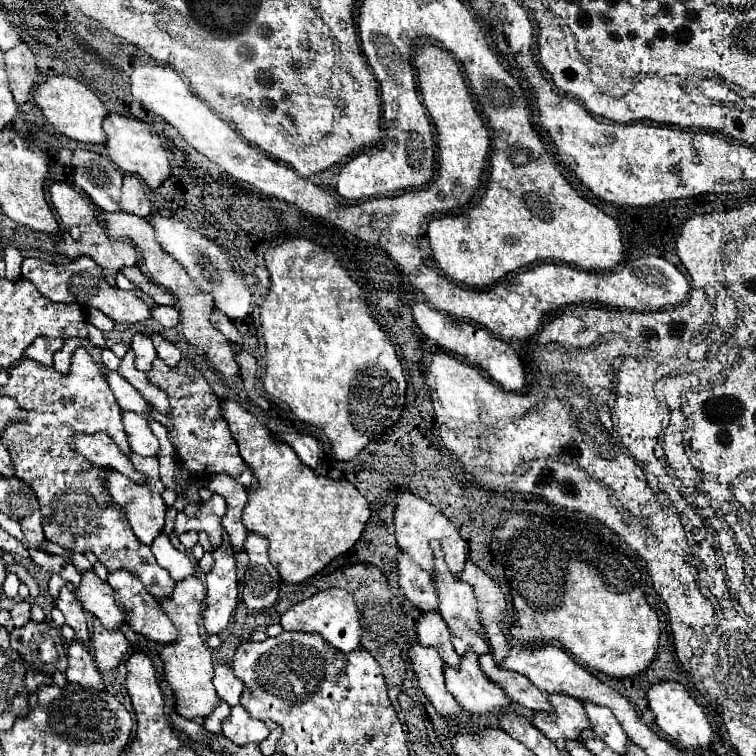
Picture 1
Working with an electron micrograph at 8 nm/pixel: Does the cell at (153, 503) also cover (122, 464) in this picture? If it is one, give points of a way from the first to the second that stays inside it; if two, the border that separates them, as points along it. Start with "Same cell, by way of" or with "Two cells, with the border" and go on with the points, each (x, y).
Two cells, with the border (107, 470), (109, 468), (115, 469), (133, 482), (140, 485), (145, 484), (145, 475), (133, 466), (130, 457)

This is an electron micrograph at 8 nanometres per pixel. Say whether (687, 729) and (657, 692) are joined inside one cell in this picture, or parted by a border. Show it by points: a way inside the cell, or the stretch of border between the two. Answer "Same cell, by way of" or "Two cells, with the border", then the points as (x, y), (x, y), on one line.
Same cell, by way of (685, 716), (669, 703)

